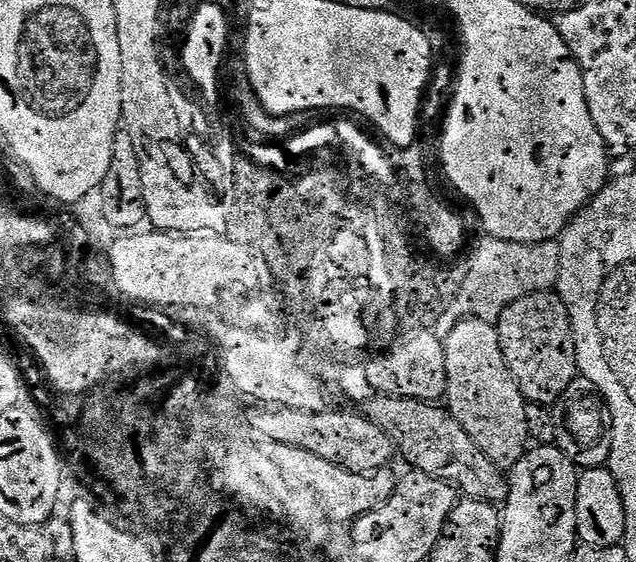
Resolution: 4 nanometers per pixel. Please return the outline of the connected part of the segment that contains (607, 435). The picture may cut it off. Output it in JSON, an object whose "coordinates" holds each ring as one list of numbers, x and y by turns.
{"coordinates":[[577,376,576,382,560,396,554,406,556,418,556,448,561,449,574,462,577,470,598,469,607,466,611,451,611,411,594,383,584,376]]}

